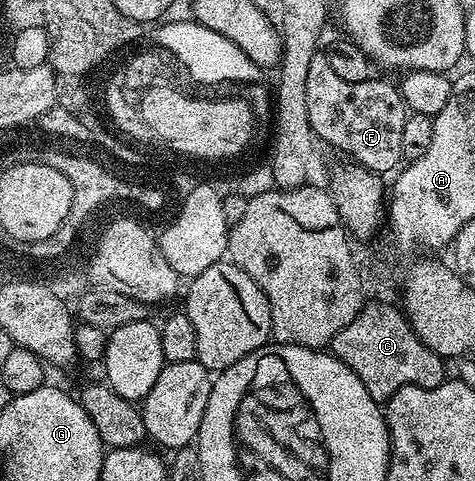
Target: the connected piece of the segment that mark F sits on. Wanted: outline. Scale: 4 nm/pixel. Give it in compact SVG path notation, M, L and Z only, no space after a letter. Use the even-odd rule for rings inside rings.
M324 53L311 57L311 69L307 69L307 117L311 121L311 129L318 140L321 139L337 151L342 151L359 167L366 167L374 173L396 172L397 162L403 156L403 125L407 118L407 108L400 90L393 87L385 79L374 77L362 83L342 81L331 69L331 61L327 61Z

